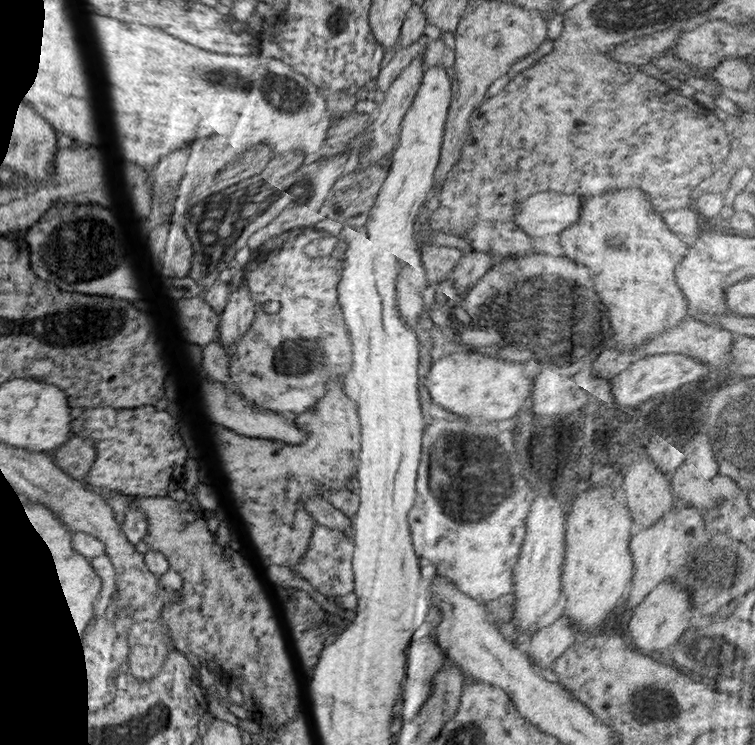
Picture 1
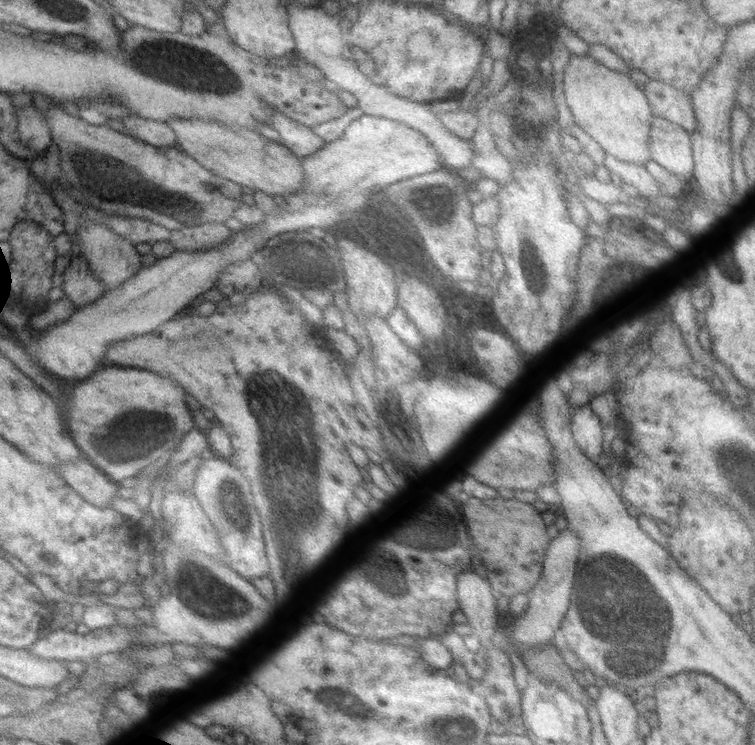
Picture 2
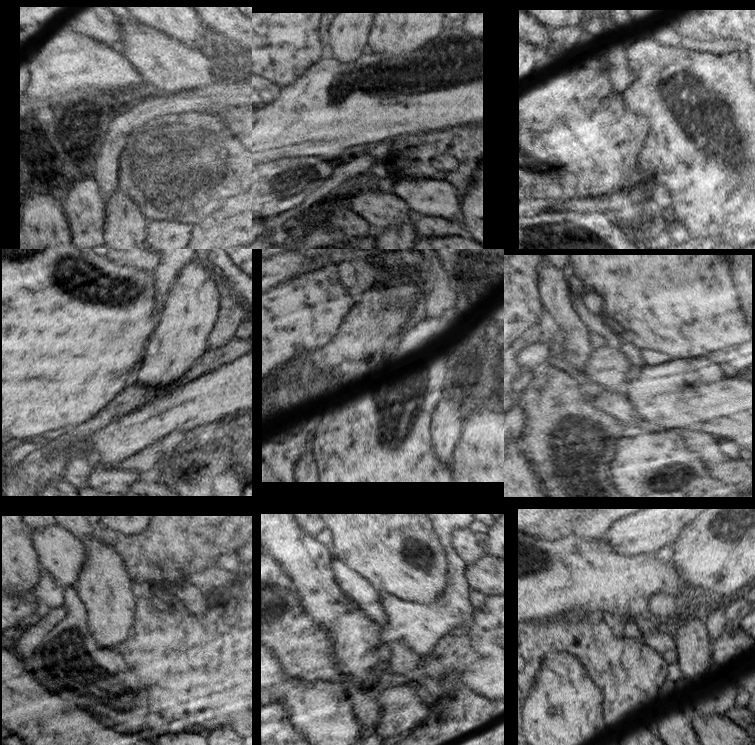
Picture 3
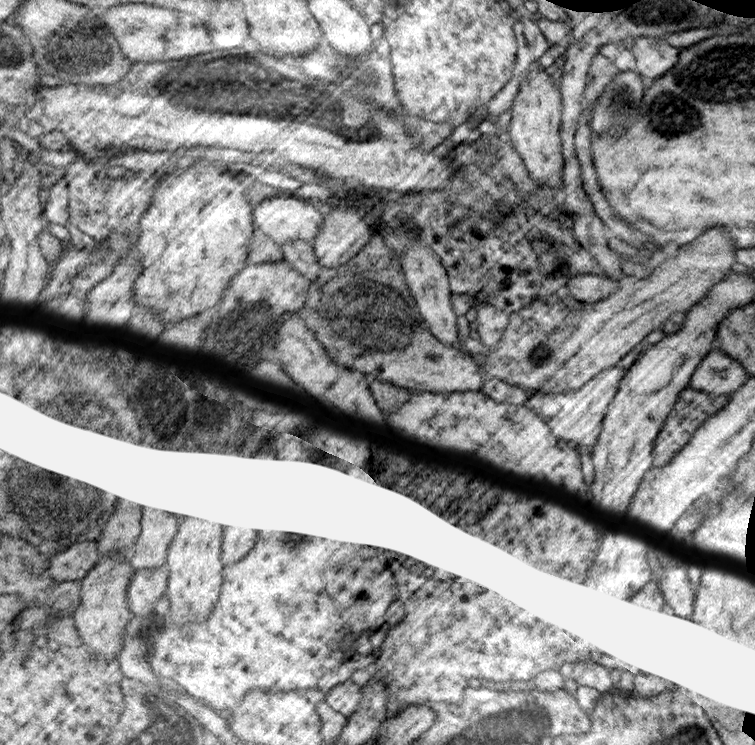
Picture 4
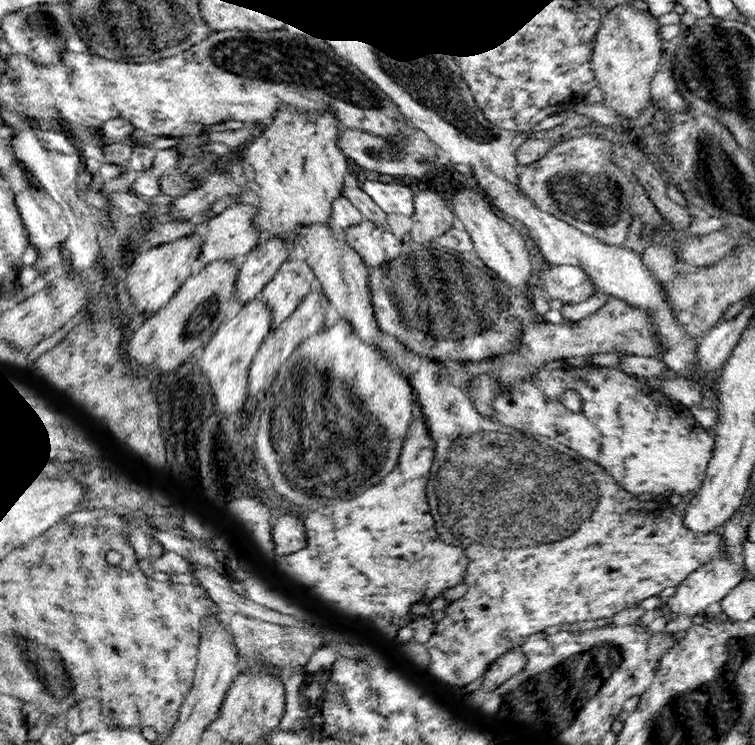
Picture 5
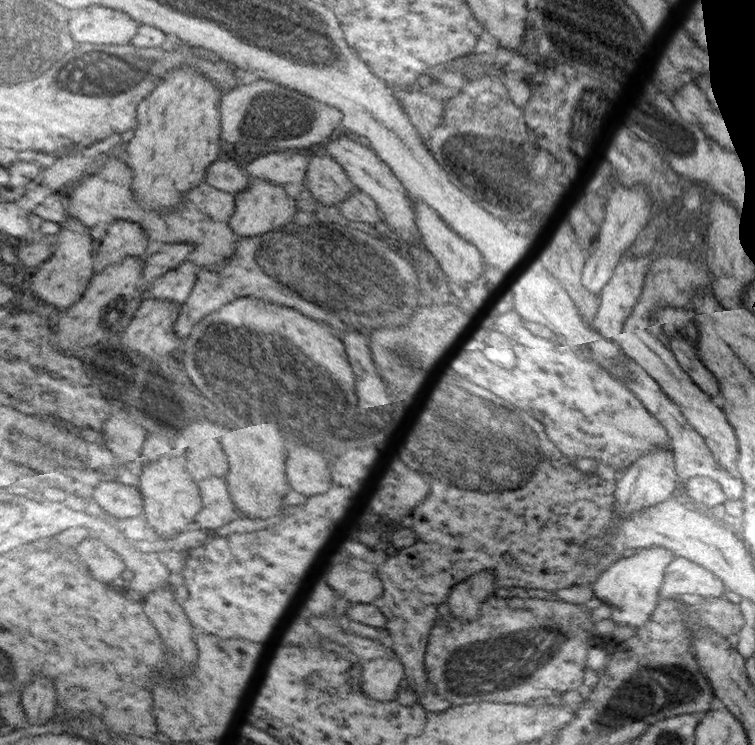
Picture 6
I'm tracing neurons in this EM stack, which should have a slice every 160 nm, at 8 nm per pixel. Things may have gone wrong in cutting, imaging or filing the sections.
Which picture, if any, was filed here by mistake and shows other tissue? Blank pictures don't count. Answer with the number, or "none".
2

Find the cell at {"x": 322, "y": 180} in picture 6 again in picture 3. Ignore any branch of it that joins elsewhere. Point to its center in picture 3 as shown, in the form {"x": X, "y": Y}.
{"x": 377, "y": 208}

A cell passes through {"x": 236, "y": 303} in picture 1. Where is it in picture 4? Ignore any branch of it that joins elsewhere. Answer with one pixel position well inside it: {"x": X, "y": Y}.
{"x": 426, "y": 274}

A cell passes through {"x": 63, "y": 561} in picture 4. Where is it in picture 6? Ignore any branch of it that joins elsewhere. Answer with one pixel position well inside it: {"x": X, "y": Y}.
{"x": 122, "y": 500}

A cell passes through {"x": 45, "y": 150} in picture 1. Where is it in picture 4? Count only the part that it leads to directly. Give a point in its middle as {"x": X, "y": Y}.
{"x": 624, "y": 452}

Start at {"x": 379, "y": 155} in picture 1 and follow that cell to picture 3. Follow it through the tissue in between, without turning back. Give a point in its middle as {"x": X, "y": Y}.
{"x": 348, "y": 32}

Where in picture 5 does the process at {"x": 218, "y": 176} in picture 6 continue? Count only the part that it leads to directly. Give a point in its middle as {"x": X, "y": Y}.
{"x": 371, "y": 212}

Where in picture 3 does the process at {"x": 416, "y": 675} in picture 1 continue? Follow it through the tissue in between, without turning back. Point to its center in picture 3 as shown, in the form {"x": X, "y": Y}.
{"x": 604, "y": 372}

